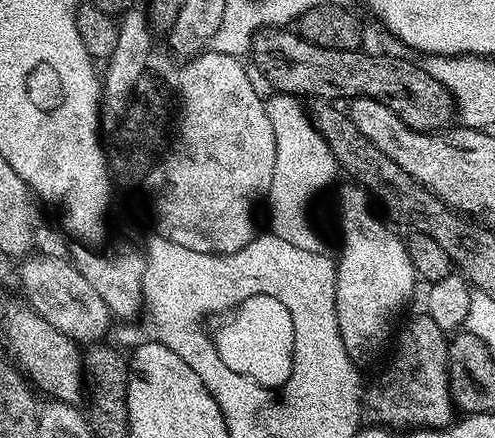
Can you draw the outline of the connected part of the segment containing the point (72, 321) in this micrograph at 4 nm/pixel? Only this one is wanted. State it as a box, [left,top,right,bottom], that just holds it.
[16,254,112,346]

